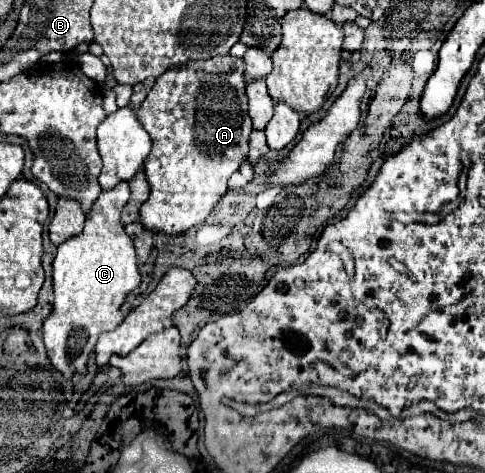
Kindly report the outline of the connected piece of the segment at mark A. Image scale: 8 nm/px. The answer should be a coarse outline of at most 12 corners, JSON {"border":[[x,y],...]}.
{"border":[[245,61],[165,71],[145,229],[203,223],[247,159]]}

